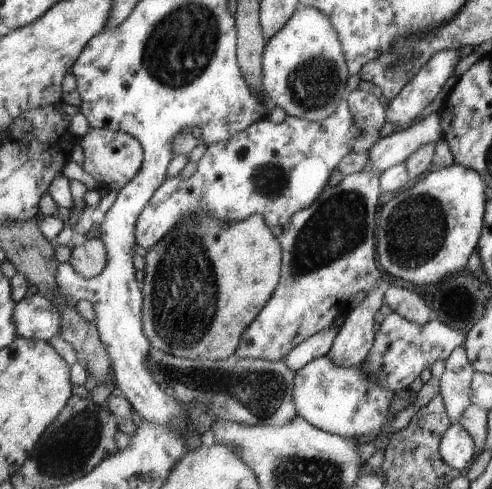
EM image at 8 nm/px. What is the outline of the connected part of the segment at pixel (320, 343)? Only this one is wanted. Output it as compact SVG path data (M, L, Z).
M330 327L317 332L310 339L303 340L283 359L283 363L296 372L314 359L327 356L338 331L339 328Z

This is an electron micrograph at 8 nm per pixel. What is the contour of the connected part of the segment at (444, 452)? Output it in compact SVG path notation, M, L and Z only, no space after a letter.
M452 422L442 438L439 452L443 459L459 471L466 470L476 454L476 445L471 433L460 423Z

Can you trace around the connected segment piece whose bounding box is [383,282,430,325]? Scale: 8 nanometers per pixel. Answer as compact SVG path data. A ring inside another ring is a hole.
M392 282L385 290L383 304L390 306L394 313L400 313L400 316L413 323L423 325L428 323L430 318L428 306L416 292L408 288L396 288Z

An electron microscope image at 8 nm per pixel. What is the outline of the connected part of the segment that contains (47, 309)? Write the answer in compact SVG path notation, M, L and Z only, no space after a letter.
M40 293L24 297L15 308L18 337L49 341L59 335L61 318L55 306Z

